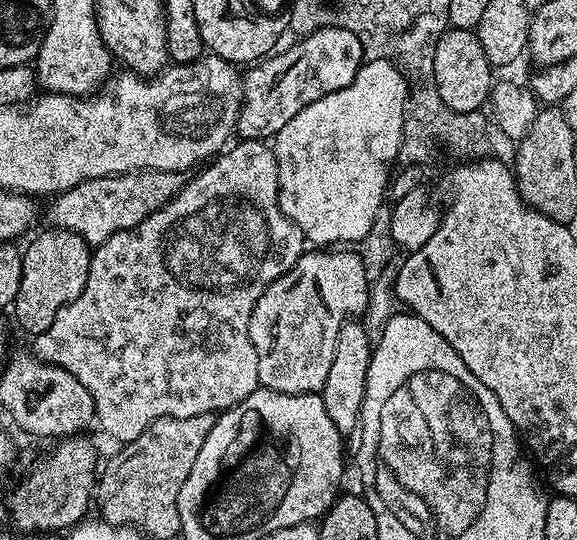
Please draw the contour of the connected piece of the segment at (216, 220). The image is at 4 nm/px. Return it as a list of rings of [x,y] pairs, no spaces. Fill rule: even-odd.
[[[242,139],[237,143],[231,144],[221,156],[211,160],[201,170],[203,173],[199,177],[191,182],[189,180],[167,205],[160,207],[160,211],[148,215],[144,223],[120,231],[112,235],[104,244],[97,246],[90,254],[88,283],[84,283],[84,291],[76,300],[68,303],[68,307],[60,307],[48,331],[39,333],[33,338],[32,352],[35,357],[68,371],[68,375],[76,375],[76,379],[80,379],[80,383],[88,387],[88,395],[92,395],[94,400],[97,424],[99,426],[102,424],[103,431],[112,440],[118,441],[117,443],[136,439],[149,425],[156,423],[156,419],[191,417],[205,413],[217,415],[231,409],[233,405],[239,405],[244,399],[248,399],[248,395],[252,395],[252,391],[260,387],[256,347],[252,347],[250,338],[252,311],[267,287],[276,279],[280,279],[280,275],[287,273],[302,258],[308,242],[300,227],[296,227],[296,223],[292,223],[292,219],[288,219],[288,215],[284,215],[284,211],[280,209],[278,160],[273,148],[265,140]]]

